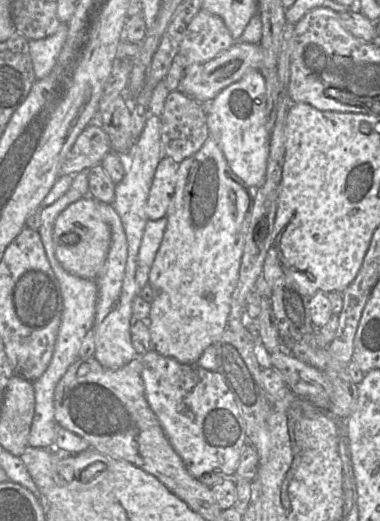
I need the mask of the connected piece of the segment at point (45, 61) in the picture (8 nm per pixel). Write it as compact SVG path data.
M61 23L57 31L44 39L29 40L29 50L36 80L50 74L56 64L68 33L68 23Z

